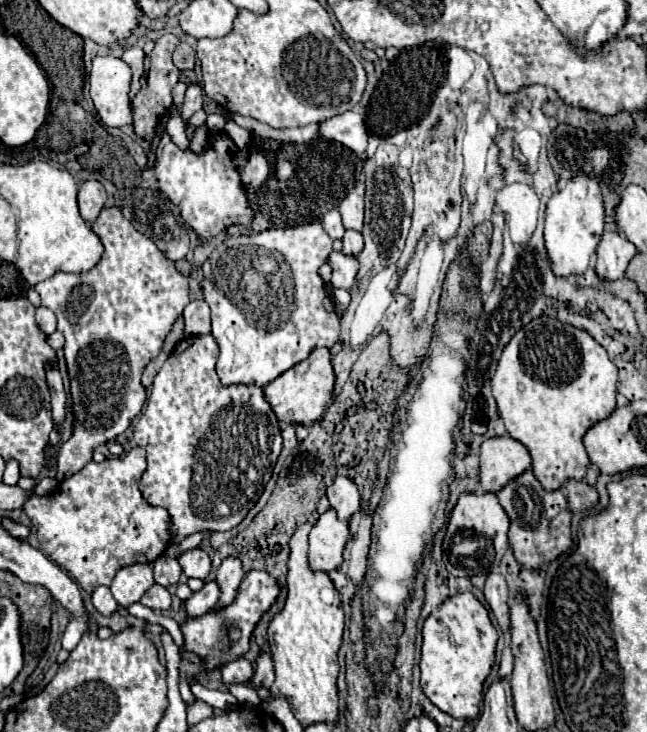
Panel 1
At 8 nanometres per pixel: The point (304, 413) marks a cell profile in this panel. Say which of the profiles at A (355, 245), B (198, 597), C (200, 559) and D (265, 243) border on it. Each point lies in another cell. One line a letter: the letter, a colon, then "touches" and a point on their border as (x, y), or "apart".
A: apart
B: apart
C: apart
D: touches (296, 363)

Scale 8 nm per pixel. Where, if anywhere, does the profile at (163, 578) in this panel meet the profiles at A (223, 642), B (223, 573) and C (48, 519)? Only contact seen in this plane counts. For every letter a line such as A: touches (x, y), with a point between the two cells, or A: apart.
A: apart
B: apart
C: touches (158, 557)

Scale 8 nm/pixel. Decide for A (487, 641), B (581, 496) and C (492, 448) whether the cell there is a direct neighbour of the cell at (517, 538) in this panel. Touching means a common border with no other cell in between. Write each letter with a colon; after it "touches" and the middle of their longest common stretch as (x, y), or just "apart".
A: apart
B: touches (567, 501)
C: touches (512, 479)

